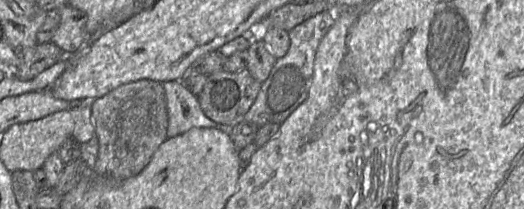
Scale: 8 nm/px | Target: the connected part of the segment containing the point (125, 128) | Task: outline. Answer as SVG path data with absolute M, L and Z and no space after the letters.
M142 79L120 85L89 102L99 149L95 158L84 158L94 175L121 182L138 175L167 138L168 114L162 83Z

